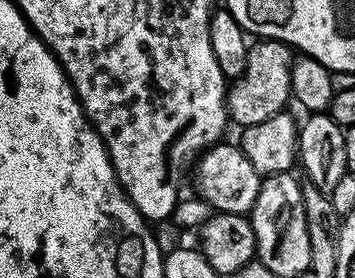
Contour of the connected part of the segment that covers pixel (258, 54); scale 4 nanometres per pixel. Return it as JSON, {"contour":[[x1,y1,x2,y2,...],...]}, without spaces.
{"contour":[[259,39,247,50,245,71,230,82,227,90,227,111,232,122,239,127,265,123,265,119,288,108,291,96,291,62,293,50,281,41]]}

